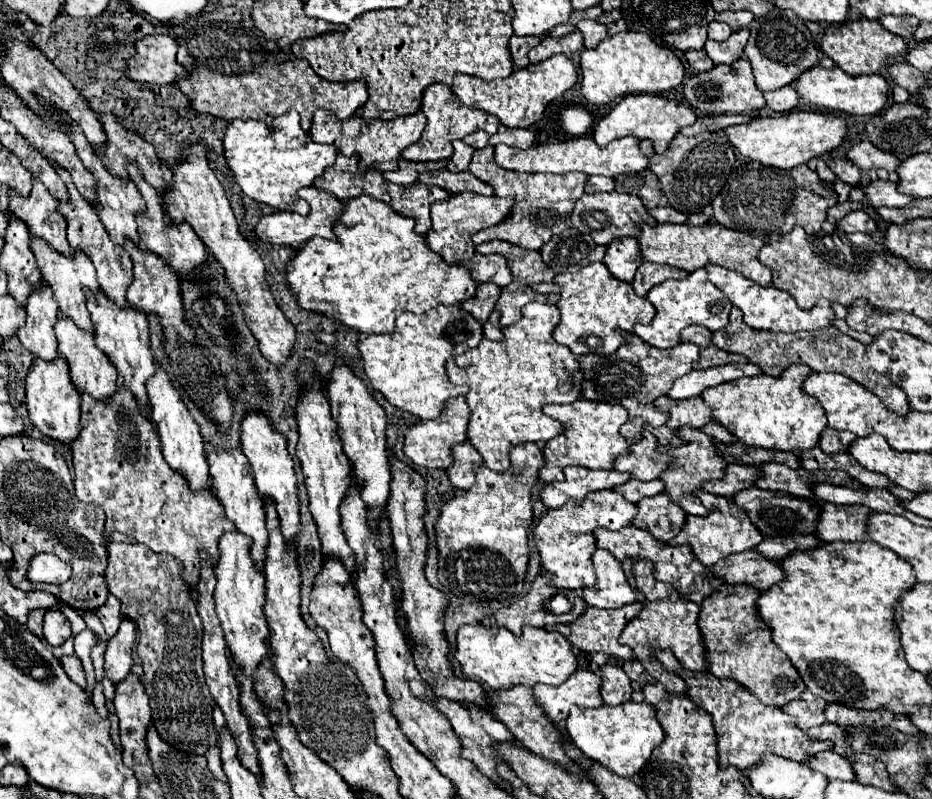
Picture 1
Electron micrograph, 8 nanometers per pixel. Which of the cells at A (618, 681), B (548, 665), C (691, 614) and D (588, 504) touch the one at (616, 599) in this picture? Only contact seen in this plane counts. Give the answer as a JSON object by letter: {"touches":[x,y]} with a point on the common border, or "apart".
{"A":"apart","B":"apart","C":{"touches":[641,594]},"D":{"touches":[594,570]}}

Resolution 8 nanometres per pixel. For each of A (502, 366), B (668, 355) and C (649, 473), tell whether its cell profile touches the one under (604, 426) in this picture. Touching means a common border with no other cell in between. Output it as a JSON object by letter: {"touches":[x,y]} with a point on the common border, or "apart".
{"A":{"touches":[555,418]},"B":{"touches":[619,405]},"C":{"touches":[620,454]}}

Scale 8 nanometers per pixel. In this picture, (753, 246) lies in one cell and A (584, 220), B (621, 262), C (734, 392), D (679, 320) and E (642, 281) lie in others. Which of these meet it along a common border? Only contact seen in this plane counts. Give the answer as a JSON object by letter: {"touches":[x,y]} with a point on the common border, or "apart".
{"A":{"touches":[645,223]},"B":{"touches":[639,248]},"C":"apart","D":{"touches":[696,269]},"E":{"touches":[667,265]}}

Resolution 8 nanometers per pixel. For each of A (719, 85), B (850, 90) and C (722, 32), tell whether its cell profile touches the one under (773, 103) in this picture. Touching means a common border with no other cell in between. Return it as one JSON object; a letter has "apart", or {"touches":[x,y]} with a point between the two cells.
{"A":{"touches":[764,99]},"B":{"touches":[796,93]},"C":"apart"}

